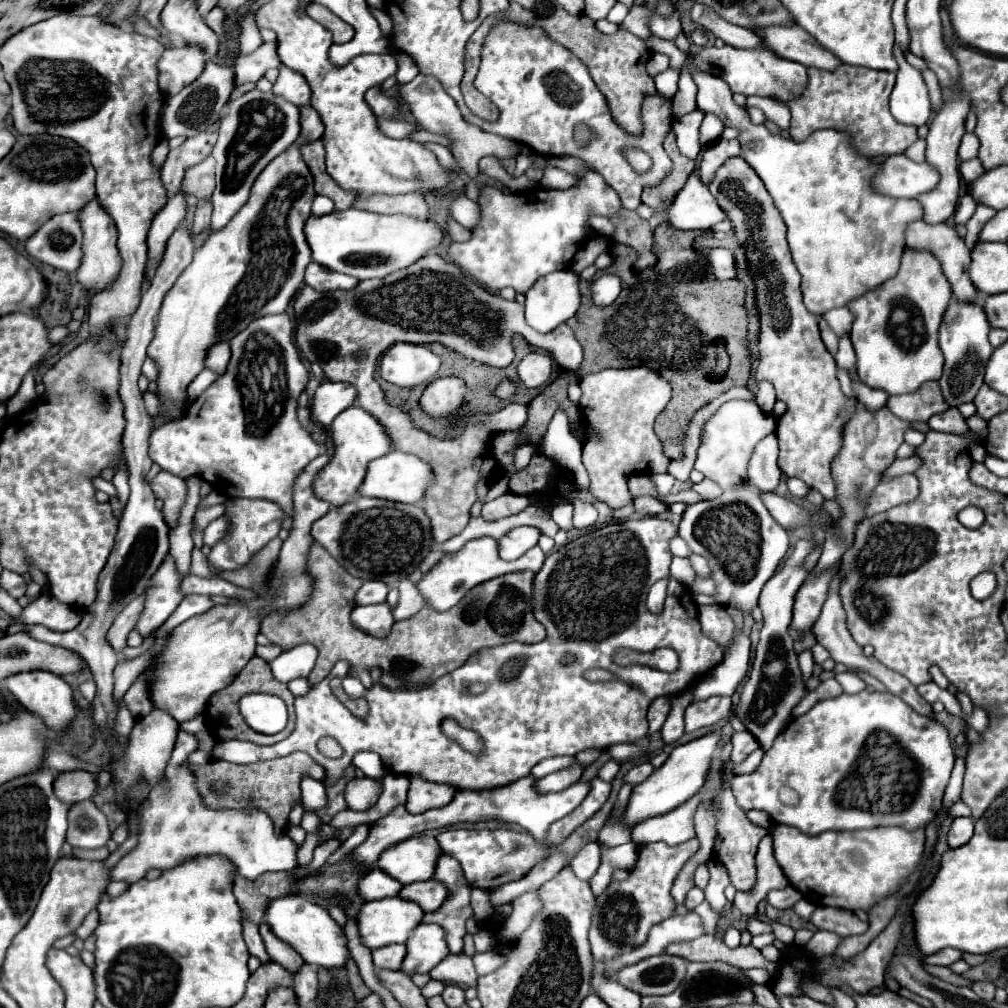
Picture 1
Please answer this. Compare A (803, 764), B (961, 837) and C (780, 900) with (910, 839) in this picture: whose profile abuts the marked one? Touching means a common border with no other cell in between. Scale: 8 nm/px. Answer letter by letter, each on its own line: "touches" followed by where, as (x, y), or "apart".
A: touches (848, 830)
B: apart
C: touches (797, 889)

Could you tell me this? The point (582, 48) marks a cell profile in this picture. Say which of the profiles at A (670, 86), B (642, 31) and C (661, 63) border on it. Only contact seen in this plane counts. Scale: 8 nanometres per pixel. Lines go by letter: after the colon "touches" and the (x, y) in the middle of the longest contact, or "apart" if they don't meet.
A: touches (654, 83)
B: touches (632, 33)
C: touches (646, 68)

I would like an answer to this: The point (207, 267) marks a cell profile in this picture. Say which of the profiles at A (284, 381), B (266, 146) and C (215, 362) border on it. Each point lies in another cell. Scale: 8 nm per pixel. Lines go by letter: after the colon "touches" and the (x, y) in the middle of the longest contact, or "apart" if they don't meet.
A: touches (255, 319)
B: touches (261, 171)
C: touches (210, 347)

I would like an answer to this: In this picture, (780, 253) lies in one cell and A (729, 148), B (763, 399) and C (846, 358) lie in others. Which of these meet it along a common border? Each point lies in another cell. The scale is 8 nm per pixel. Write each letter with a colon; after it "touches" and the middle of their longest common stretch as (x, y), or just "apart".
A: touches (719, 165)
B: touches (772, 385)
C: touches (835, 361)

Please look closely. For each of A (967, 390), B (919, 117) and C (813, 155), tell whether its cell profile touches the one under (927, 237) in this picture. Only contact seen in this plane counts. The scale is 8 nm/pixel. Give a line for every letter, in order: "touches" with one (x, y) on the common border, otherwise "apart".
A: touches (965, 302)
B: apart
C: touches (904, 230)

